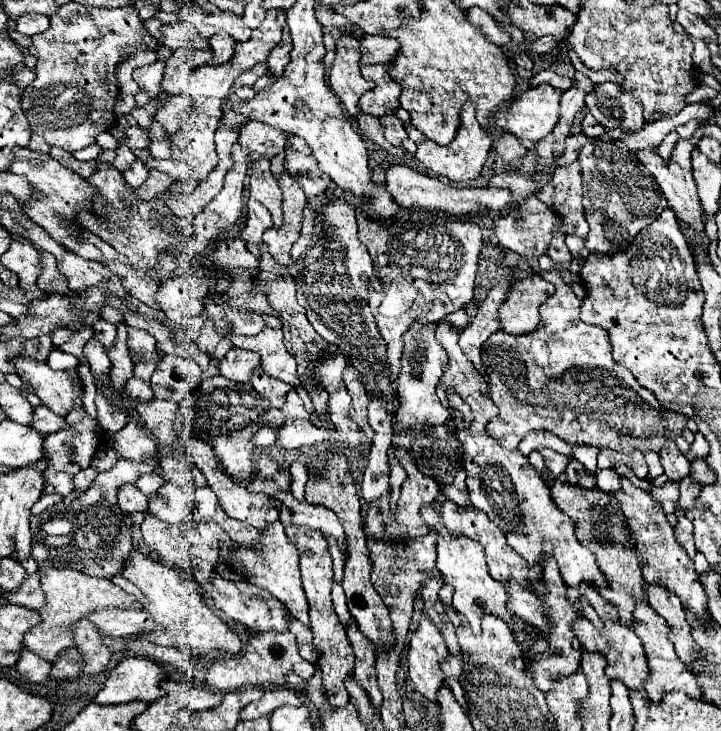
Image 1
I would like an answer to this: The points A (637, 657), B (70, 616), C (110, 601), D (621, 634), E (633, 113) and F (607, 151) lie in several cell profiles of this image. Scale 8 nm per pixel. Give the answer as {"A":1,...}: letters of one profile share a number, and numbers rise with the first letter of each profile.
{"A":1,"B":2,"C":2,"D":1,"E":3,"F":4}

